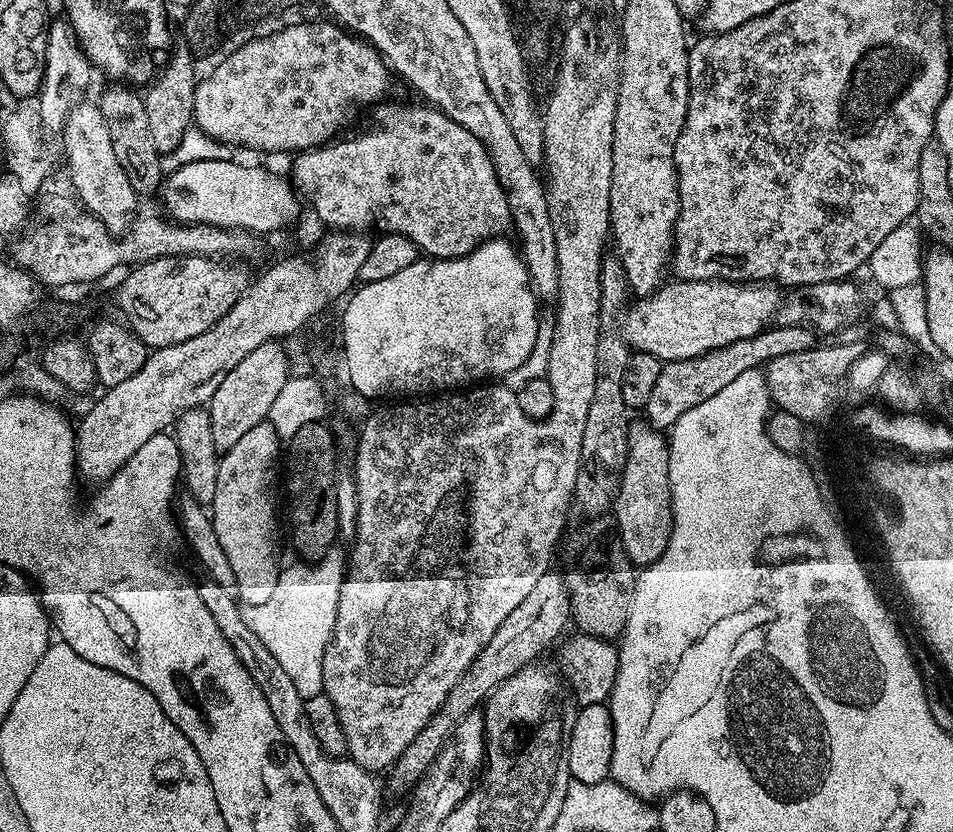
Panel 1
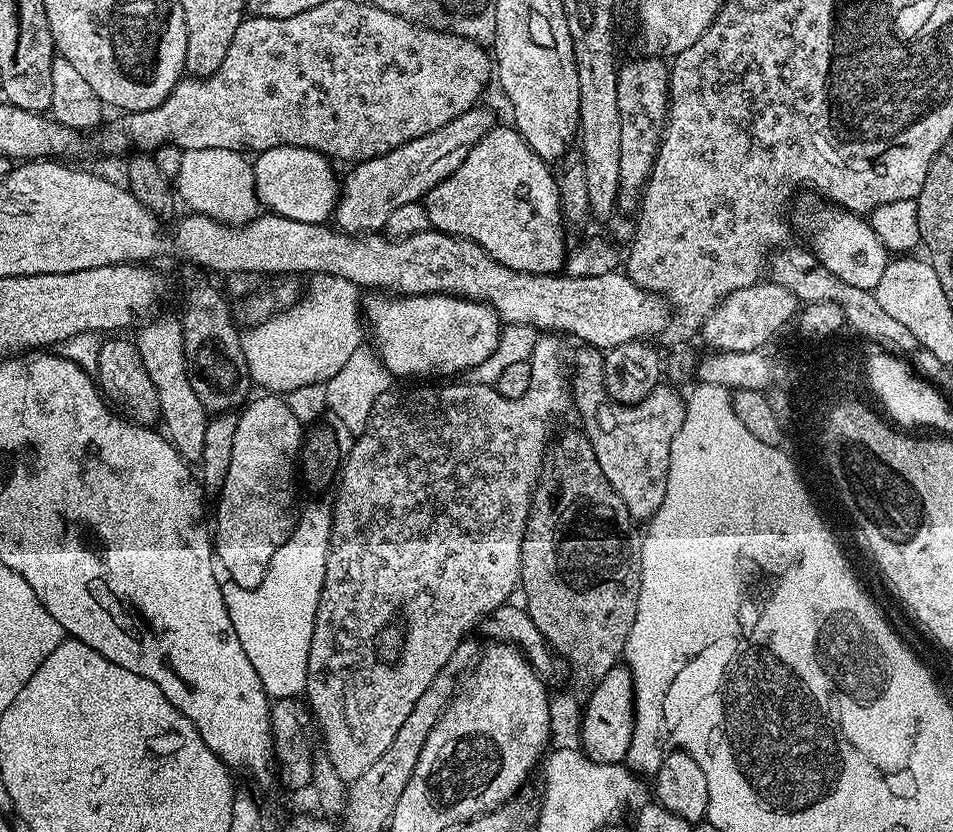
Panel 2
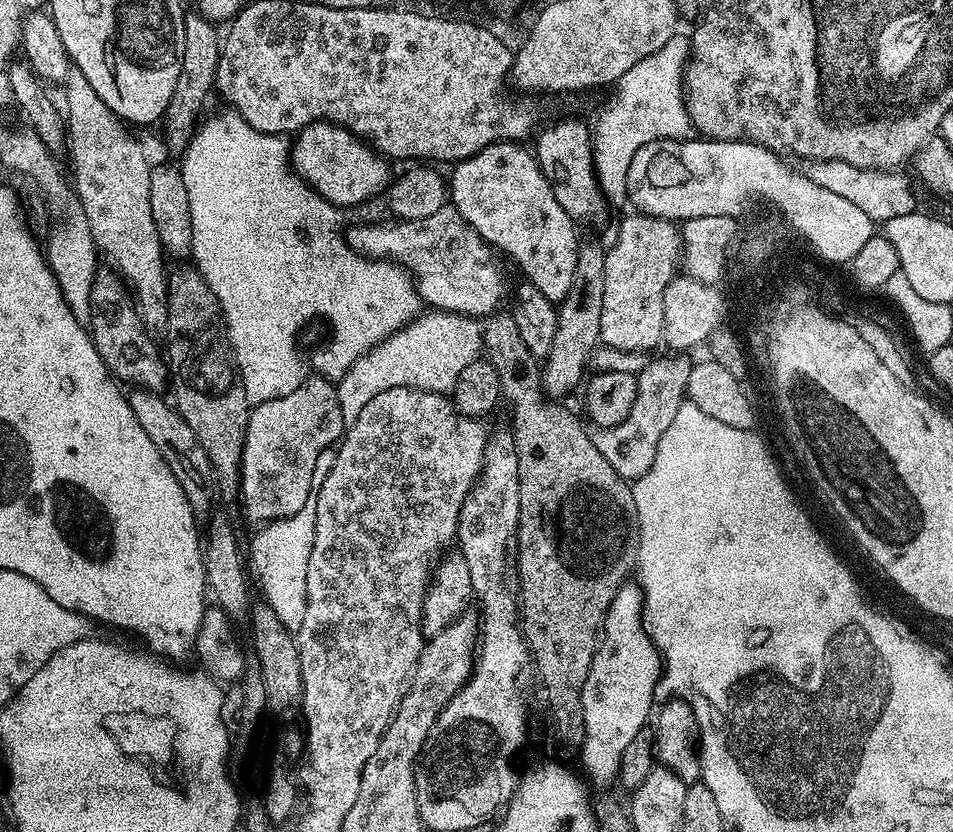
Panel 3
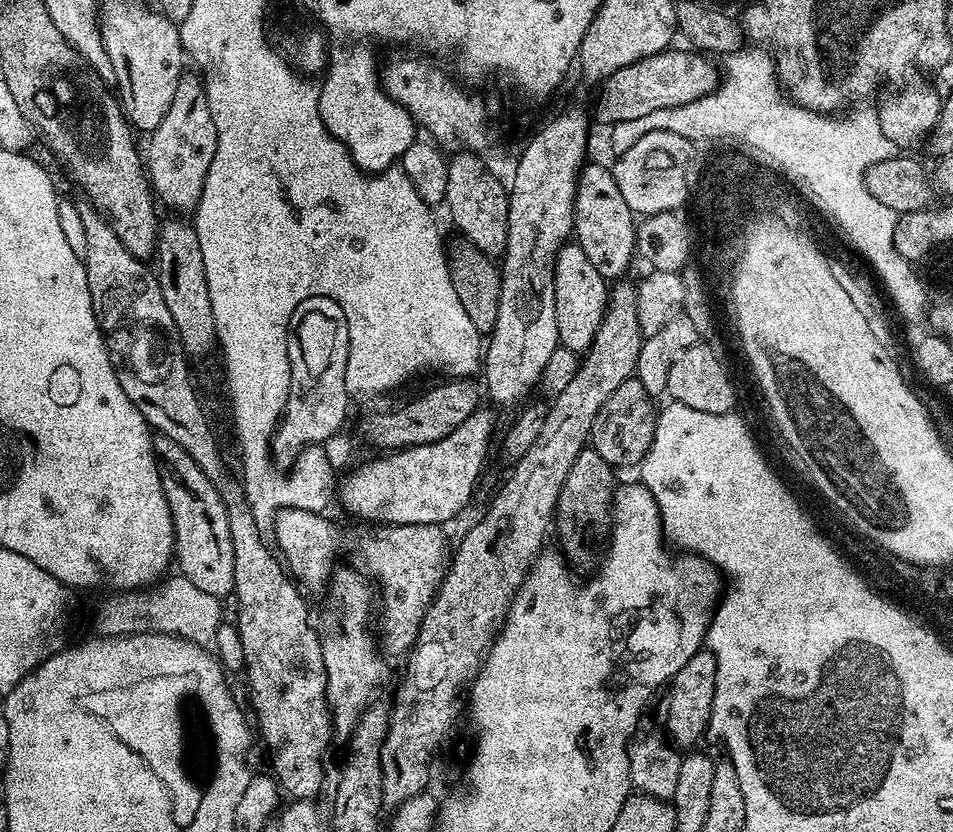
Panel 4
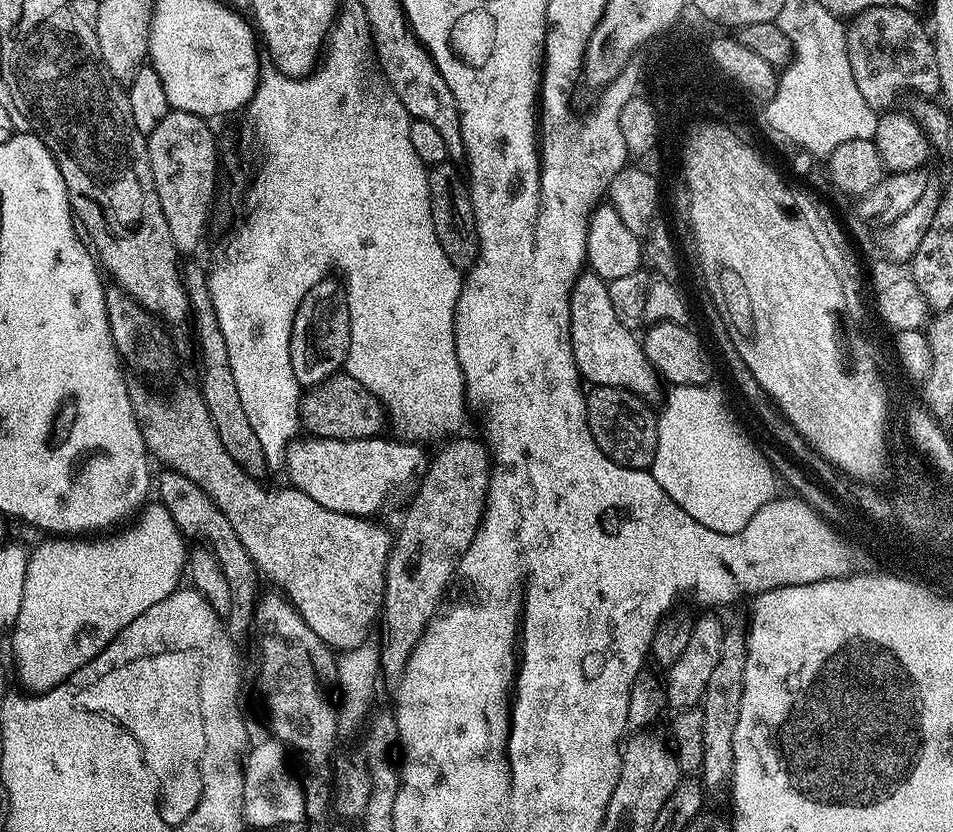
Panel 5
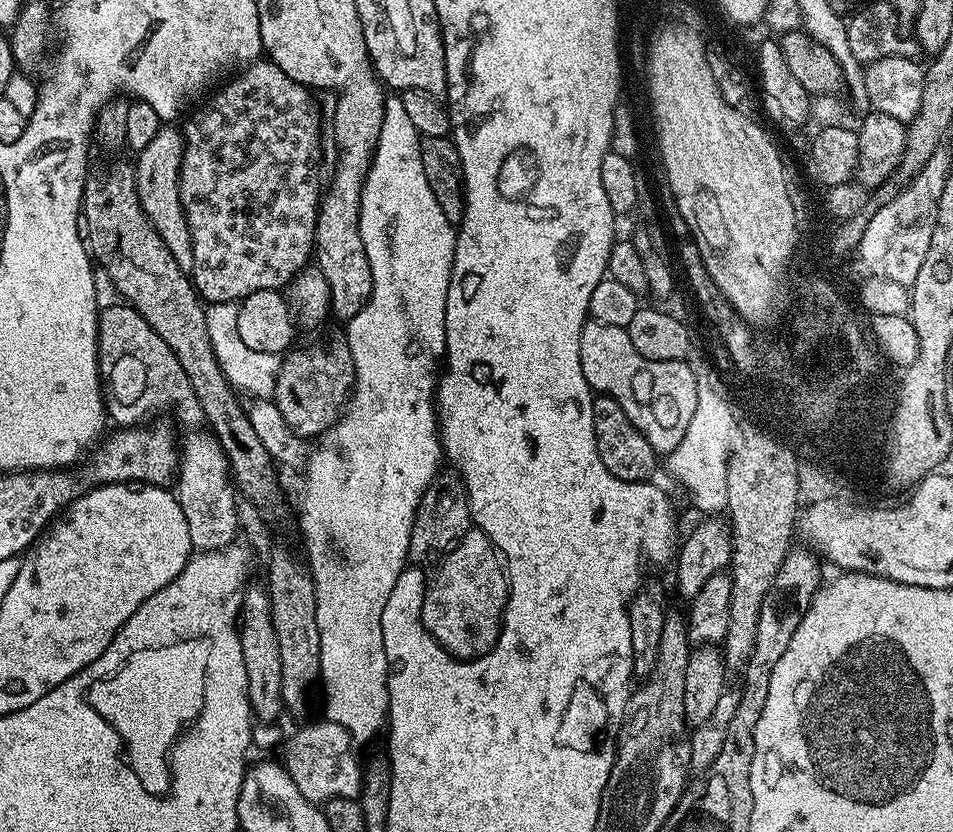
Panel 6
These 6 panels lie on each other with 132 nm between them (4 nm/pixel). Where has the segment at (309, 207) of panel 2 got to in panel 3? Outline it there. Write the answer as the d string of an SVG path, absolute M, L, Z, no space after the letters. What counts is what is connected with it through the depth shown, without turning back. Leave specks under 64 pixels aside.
M316 120L295 133L290 144L290 163L300 179L341 210L349 210L380 191L381 195L390 184L389 161L371 144L329 120Z

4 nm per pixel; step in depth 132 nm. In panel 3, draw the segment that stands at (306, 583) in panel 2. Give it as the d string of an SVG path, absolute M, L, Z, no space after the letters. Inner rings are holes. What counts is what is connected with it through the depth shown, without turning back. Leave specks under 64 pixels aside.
M308 500L298 514L285 520L274 520L265 524L252 540L250 572L254 584L260 587L266 603L272 612L285 624L285 629L295 630L302 626L306 614L306 566L310 566L310 550L314 546L316 533L316 501ZM256 575L256 576L255 576Z

